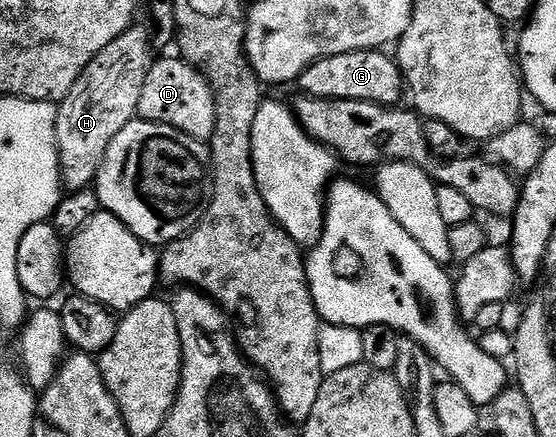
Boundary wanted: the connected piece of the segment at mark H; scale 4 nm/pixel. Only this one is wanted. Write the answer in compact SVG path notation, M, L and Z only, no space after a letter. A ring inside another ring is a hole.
M132 24L105 51L101 51L85 67L85 71L73 83L69 95L58 102L57 151L59 175L68 190L88 188L99 174L101 163L109 143L137 117L137 103L141 99L141 83L145 83L147 68L153 60L153 37L146 24Z

